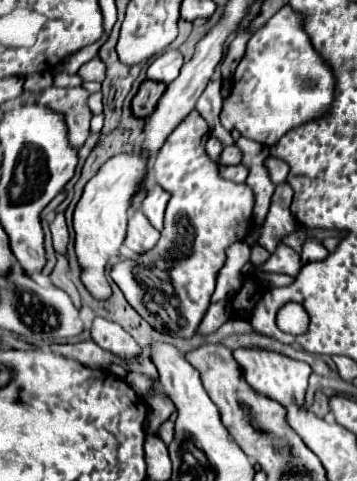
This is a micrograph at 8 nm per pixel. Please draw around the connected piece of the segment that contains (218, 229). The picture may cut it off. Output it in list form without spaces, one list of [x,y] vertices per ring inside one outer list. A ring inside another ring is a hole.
[[[194,110],[170,134],[170,138],[166,140],[166,144],[162,146],[162,150],[152,162],[154,182],[170,192],[170,202],[166,206],[162,238],[154,250],[146,252],[146,258],[170,258],[174,262],[174,266],[170,266],[170,286],[174,286],[174,298],[178,298],[178,310],[182,310],[182,330],[178,330],[178,338],[190,338],[196,332],[198,324],[202,322],[210,306],[216,274],[224,266],[224,252],[234,242],[244,240],[244,216],[246,216],[246,226],[248,226],[248,220],[252,214],[250,194],[242,194],[242,184],[220,178],[218,166],[206,154],[206,148],[204,148],[206,140],[208,140],[208,124]]]

